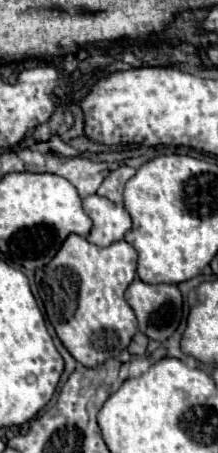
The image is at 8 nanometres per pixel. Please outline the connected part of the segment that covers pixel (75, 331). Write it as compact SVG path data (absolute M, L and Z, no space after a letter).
M69 234L55 258L45 266L47 284L53 290L53 312L49 314L49 320L65 344L65 348L71 352L71 356L81 362L83 366L99 366L107 358L117 358L121 350L125 350L137 332L137 320L131 310L131 306L125 302L125 290L135 278L135 266L137 266L137 252L133 246L129 246L125 240L113 242L105 248L99 248L91 242L87 242L83 236Z

